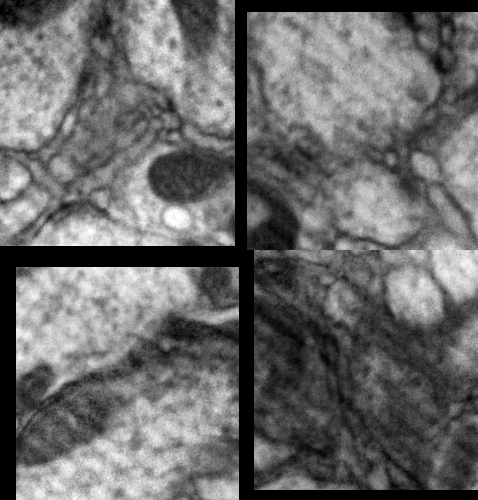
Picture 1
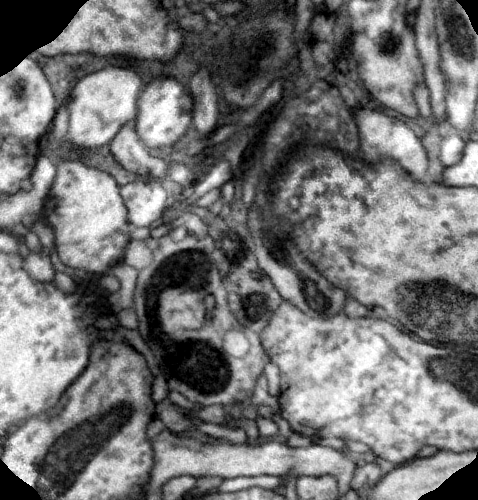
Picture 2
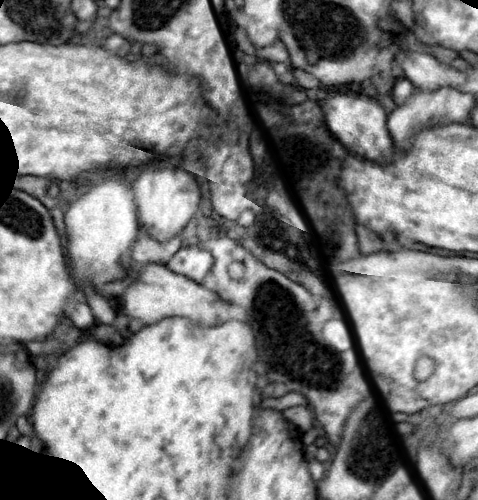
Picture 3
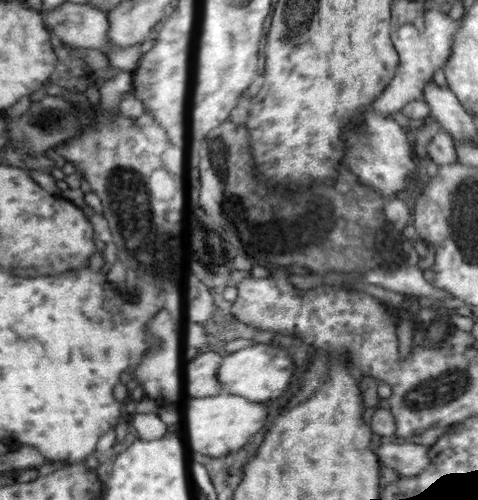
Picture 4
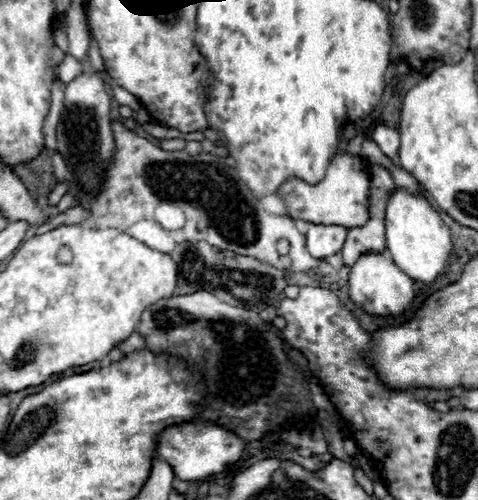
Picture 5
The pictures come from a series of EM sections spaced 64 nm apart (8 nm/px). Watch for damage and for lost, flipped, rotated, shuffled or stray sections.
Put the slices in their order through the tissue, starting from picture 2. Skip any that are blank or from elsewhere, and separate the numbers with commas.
2, 1, 4, 5, 3

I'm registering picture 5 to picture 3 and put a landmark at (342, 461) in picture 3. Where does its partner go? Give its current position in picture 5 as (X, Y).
(103, 112)

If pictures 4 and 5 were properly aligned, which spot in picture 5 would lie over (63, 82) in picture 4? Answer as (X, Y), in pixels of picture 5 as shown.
(51, 160)

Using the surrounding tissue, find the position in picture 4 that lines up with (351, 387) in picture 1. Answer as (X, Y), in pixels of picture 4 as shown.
(347, 296)

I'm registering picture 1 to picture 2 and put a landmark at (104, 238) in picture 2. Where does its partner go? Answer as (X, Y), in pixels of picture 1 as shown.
(353, 201)

